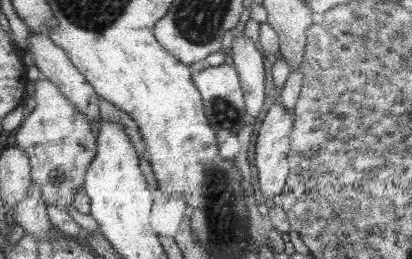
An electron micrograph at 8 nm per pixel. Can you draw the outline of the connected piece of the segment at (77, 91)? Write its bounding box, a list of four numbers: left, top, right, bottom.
[27,33,99,124]

